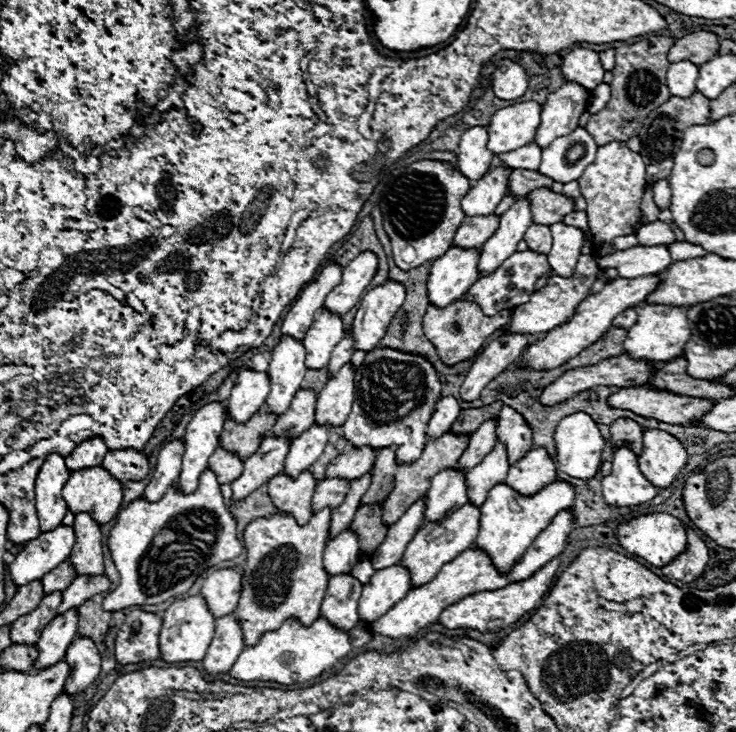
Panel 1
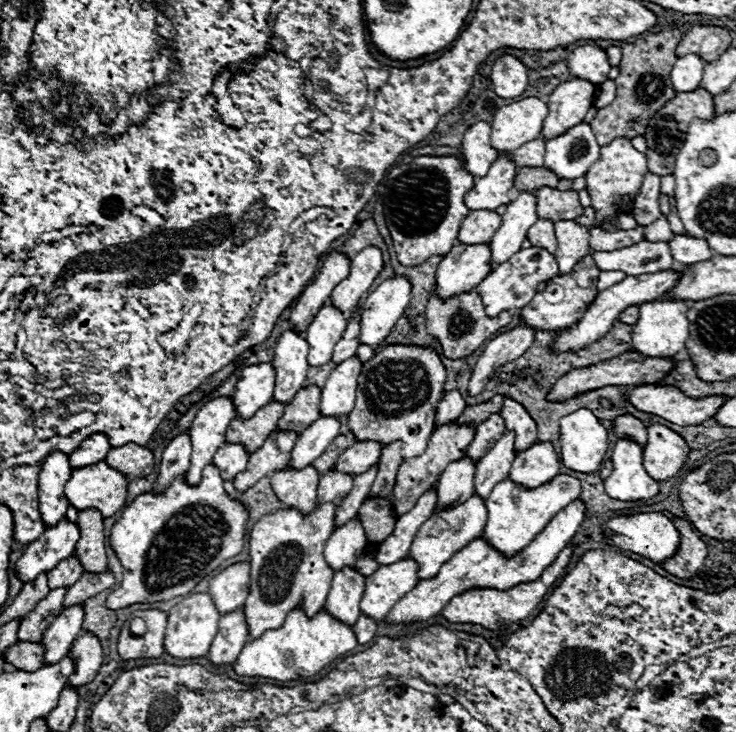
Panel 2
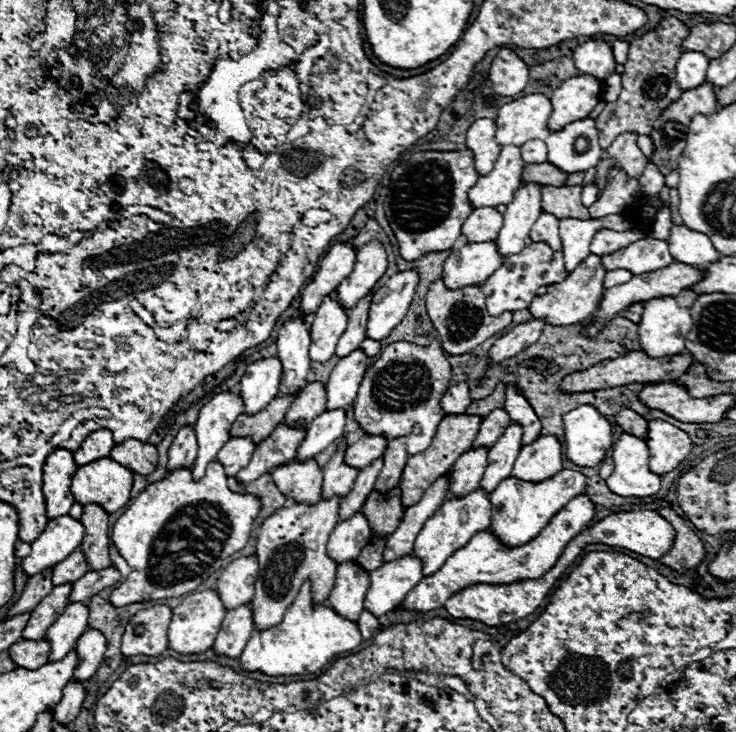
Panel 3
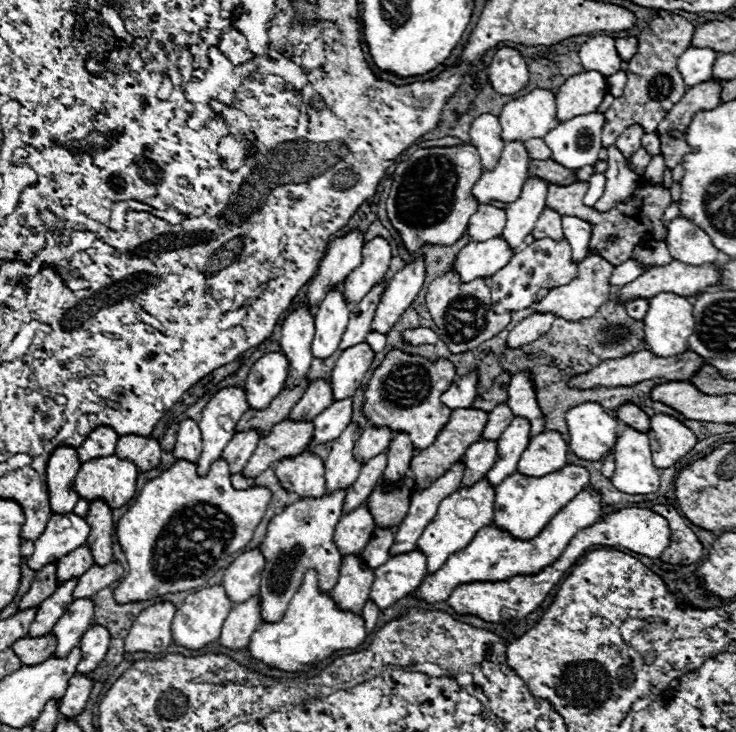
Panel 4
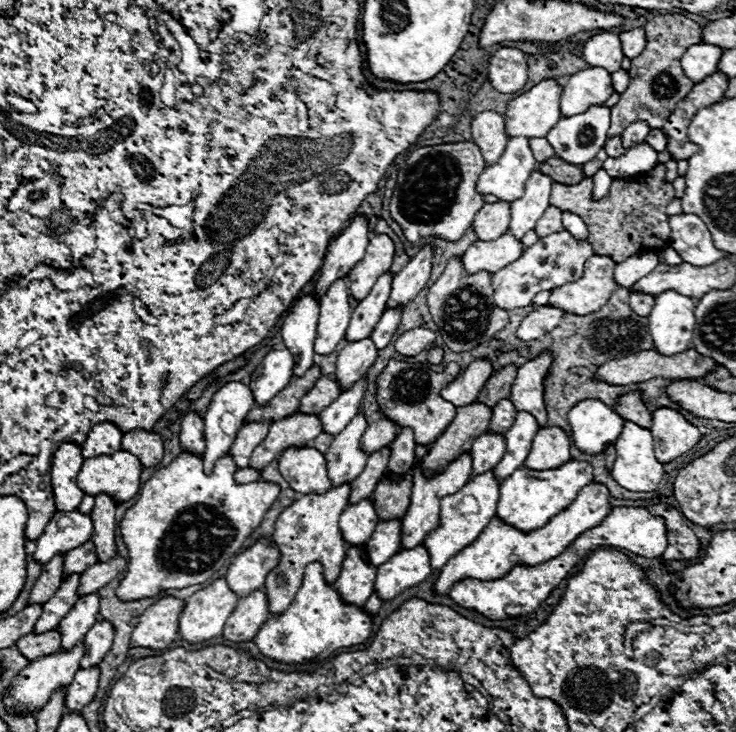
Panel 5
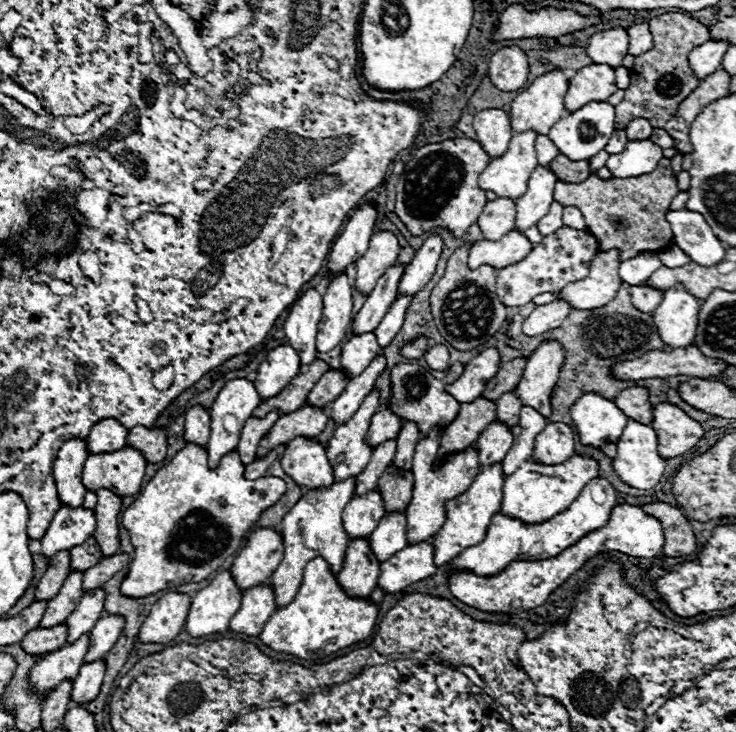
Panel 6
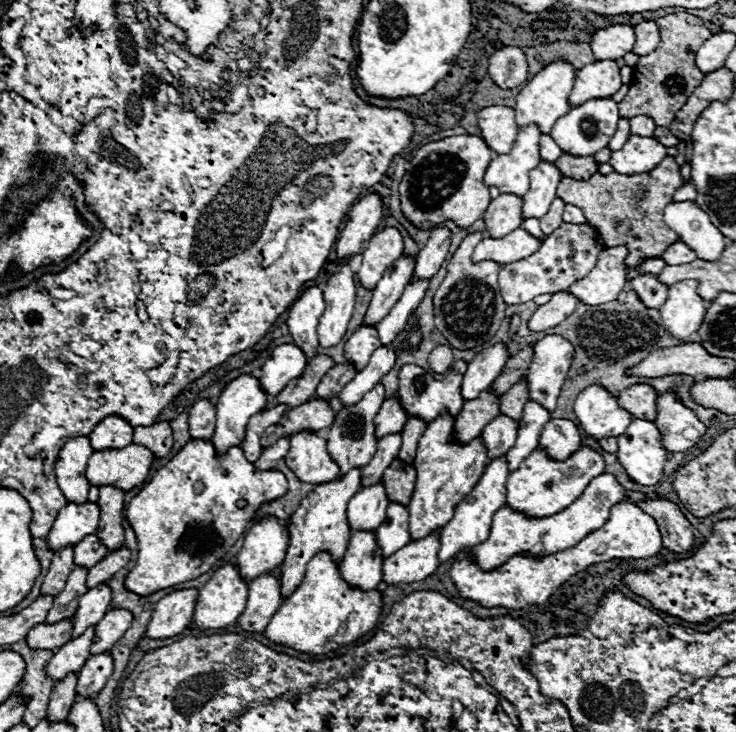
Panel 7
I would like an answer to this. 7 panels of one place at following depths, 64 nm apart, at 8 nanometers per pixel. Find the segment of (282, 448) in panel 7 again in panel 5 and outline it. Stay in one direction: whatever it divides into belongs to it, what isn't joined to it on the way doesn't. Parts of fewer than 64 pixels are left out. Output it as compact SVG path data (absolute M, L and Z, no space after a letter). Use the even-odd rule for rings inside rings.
M246 466L246 468L242 468L242 470L236 474L236 480L238 480L240 484L254 482L254 480L260 480L260 470L254 470L254 468Z

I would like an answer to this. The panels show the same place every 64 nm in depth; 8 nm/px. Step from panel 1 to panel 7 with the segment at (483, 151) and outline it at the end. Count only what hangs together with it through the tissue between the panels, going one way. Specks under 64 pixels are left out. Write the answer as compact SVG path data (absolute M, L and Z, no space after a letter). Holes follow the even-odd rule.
M488 106L478 112L478 126L482 130L482 138L496 154L510 152L512 144L518 138L518 124L514 116L514 108L510 106Z

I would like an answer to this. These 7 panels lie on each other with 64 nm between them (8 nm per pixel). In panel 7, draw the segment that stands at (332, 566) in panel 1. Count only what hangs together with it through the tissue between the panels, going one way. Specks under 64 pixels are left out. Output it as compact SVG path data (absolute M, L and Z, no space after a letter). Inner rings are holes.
M382 482L374 486L360 488L356 496L348 502L348 520L352 530L372 530L378 528L386 516L388 496Z

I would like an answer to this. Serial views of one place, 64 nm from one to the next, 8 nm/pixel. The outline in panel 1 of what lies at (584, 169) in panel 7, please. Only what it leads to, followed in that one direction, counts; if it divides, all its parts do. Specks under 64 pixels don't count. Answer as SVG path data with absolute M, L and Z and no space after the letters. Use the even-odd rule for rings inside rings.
M512 170L512 174L510 174L510 190L516 196L524 196L542 186L550 188L552 184L554 184L554 180L540 174L538 170Z

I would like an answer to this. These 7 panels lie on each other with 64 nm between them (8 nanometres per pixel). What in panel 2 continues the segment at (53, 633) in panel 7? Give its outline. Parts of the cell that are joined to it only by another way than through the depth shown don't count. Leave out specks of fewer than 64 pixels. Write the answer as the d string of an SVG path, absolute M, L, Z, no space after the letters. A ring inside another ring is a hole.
M14 644L14 648L8 648L4 652L4 658L8 664L16 666L18 670L38 670L44 666L44 652L46 648L38 644Z

